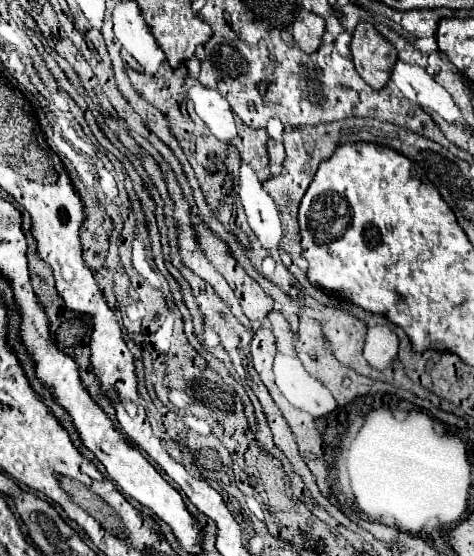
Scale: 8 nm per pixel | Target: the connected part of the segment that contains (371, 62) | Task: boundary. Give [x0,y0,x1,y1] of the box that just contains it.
[350,22,398,90]

